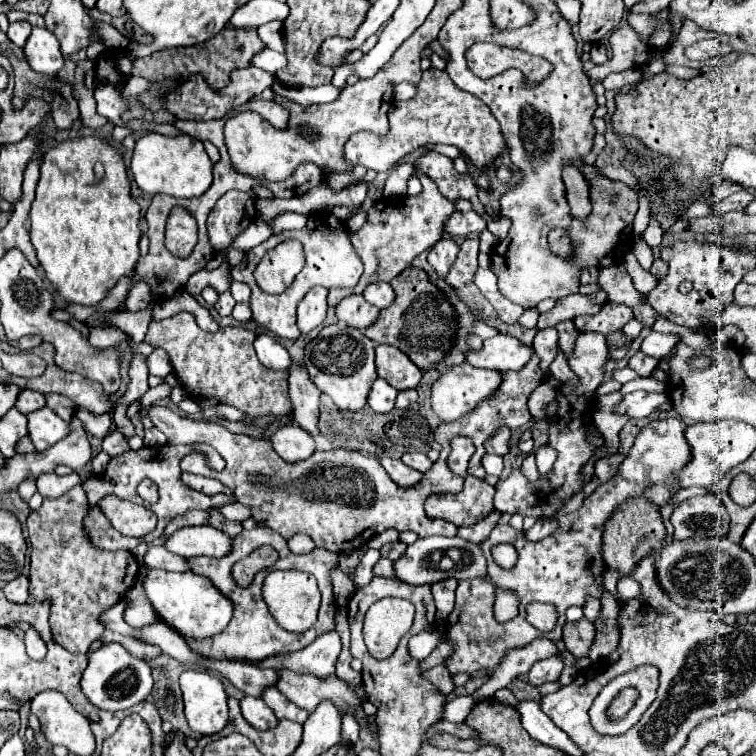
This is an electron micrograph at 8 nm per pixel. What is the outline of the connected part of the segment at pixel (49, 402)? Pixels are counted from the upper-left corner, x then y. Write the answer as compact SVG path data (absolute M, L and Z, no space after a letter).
M46 394L46 406L52 408L66 422L70 422L70 418L74 416L74 404L60 394Z

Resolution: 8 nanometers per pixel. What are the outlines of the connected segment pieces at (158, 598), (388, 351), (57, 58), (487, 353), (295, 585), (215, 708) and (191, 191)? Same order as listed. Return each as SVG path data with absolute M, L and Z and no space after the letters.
M148 570L144 578L144 590L148 598L152 600L154 610L158 616L178 628L186 636L194 638L210 638L214 634L220 634L230 618L232 618L232 602L224 598L204 576L198 576L194 572L164 572L164 570Z
M376 346L376 368L378 376L396 390L416 388L422 378L422 370L404 352L392 346Z
M46 28L32 30L24 46L24 54L30 68L48 78L54 78L64 68L64 56L60 52L60 44Z
M498 334L494 338L484 340L482 348L478 352L468 350L466 362L478 368L490 368L490 370L520 370L532 356L532 348L526 344L520 344L516 338Z
M272 570L262 582L262 598L274 616L274 620L288 632L306 632L316 622L316 612L320 606L320 592L316 578L306 572L282 572Z
M186 670L180 676L180 688L184 694L186 720L194 732L212 736L224 730L228 724L228 696L216 676L208 672Z
M148 132L136 140L130 170L138 188L146 194L168 194L174 198L194 198L202 196L212 184L212 162L200 140L180 134L164 136Z

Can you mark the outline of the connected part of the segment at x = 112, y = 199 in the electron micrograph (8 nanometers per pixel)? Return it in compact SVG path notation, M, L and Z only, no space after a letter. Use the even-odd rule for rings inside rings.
M82 136L82 138L76 138L76 140L64 140L56 146L52 146L46 154L44 154L44 162L42 162L42 168L40 168L40 180L38 180L38 186L36 186L36 198L32 202L32 210L30 210L30 220L32 220L32 228L30 228L30 238L32 238L32 244L36 248L36 254L38 254L38 260L40 260L40 266L44 268L46 272L46 278L56 286L56 290L60 292L62 298L66 298L68 302L76 302L76 304L84 304L84 306L94 306L98 304L106 292L122 278L126 276L130 270L134 270L140 254L138 254L138 242L140 242L140 236L142 236L142 230L138 226L140 222L140 206L138 202L132 198L130 194L130 180L128 180L128 172L126 172L126 164L124 164L124 156L122 152L108 140L108 138L100 138L100 136ZM94 162L102 162L104 164L104 176L98 180L96 174L94 174Z

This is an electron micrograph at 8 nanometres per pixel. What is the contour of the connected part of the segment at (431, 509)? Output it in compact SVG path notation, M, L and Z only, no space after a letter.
M466 476L464 490L458 494L432 494L426 500L426 512L430 518L442 518L452 524L472 526L486 514L494 512L494 486L480 478Z

